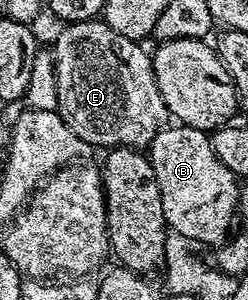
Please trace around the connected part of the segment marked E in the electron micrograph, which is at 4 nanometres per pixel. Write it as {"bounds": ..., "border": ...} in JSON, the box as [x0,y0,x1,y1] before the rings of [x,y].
{"bounds":[51,18,171,149],"border":[[[101,18],[75,20],[66,23],[62,28],[65,29],[58,34],[57,41],[51,44],[55,82],[58,86],[56,115],[67,122],[67,126],[71,126],[79,139],[98,149],[148,149],[171,120],[163,102],[163,94],[159,94],[159,86],[155,82],[152,55],[148,51],[144,52],[138,41],[119,34],[119,30],[111,30],[111,26]]]}

